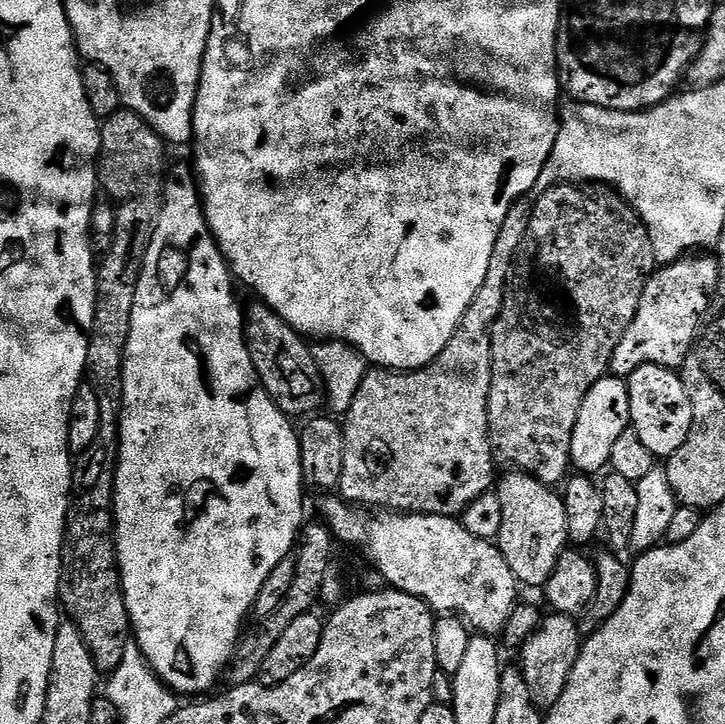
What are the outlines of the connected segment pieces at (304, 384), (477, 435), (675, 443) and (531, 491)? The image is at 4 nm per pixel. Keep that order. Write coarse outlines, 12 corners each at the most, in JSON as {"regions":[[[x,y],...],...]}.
{"regions":[[[263,302],[244,340],[284,415],[311,417],[326,377],[309,341]],[[516,200],[446,350],[378,367],[342,420],[338,492],[459,517],[493,487],[492,328]],[[638,366],[626,377],[630,427],[657,458],[692,425],[679,371]],[[515,470],[496,545],[542,588],[570,542],[564,497]]]}

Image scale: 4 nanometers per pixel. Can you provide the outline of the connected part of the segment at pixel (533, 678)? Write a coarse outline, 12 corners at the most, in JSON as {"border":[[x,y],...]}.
{"border":[[548,614],[519,649],[537,708],[553,708],[580,657],[573,617]]}

